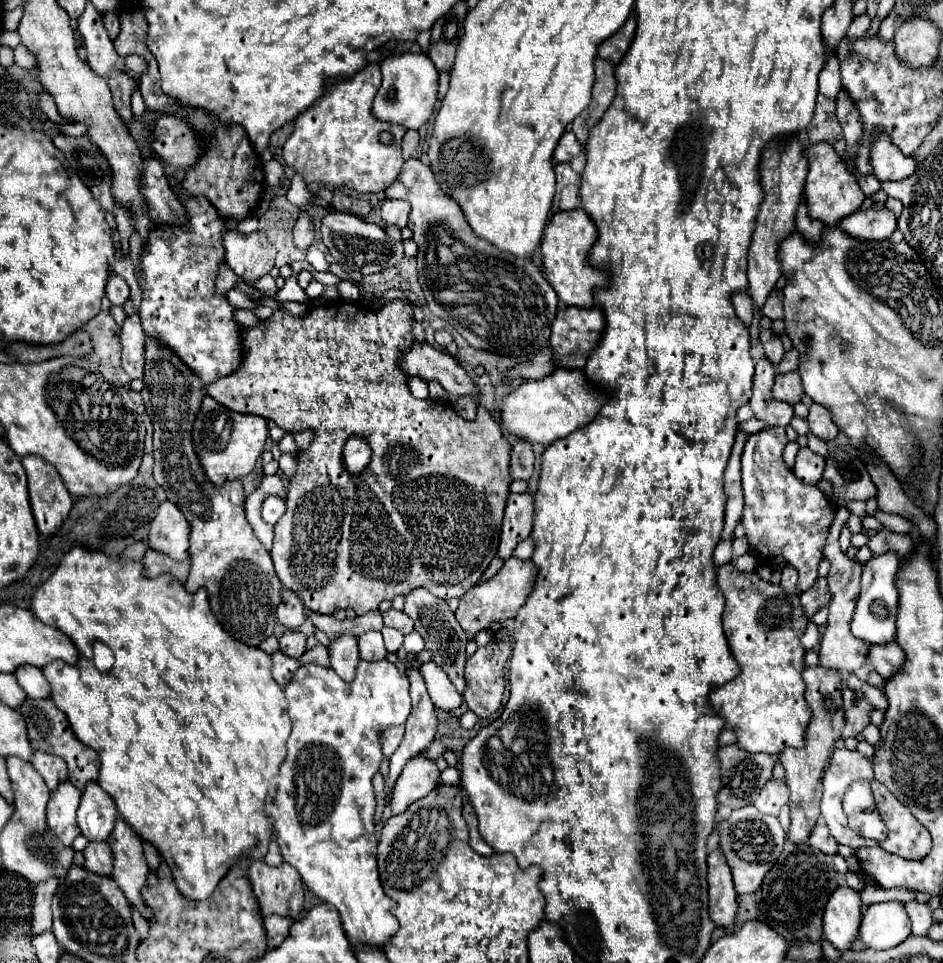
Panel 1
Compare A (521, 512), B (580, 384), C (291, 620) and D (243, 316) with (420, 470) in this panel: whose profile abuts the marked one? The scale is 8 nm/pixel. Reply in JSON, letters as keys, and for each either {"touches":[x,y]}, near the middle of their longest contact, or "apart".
{"A":{"touches":[501,523]},"B":{"touches":[503,429]},"C":{"touches":[298,597]},"D":{"touches":[254,326]}}

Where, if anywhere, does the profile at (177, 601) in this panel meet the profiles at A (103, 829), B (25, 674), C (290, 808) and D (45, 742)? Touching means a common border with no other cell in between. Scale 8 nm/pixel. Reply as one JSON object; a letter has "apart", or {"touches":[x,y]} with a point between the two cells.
{"A":{"touches":[109,796]},"B":{"touches":[47,681]},"C":{"touches":[285,743]},"D":{"touches":[77,738]}}

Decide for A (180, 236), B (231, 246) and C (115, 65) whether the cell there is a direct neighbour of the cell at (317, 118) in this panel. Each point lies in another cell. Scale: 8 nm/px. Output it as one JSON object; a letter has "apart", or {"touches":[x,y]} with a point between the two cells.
{"A":"apart","B":"apart","C":"apart"}

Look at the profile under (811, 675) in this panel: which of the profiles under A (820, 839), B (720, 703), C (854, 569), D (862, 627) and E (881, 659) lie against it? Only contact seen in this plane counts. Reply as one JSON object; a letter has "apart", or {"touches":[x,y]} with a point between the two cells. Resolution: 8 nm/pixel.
{"A":{"touches":[812,830]},"B":{"touches":[810,718]},"C":{"touches":[828,668]},"D":"apart","E":"apart"}

